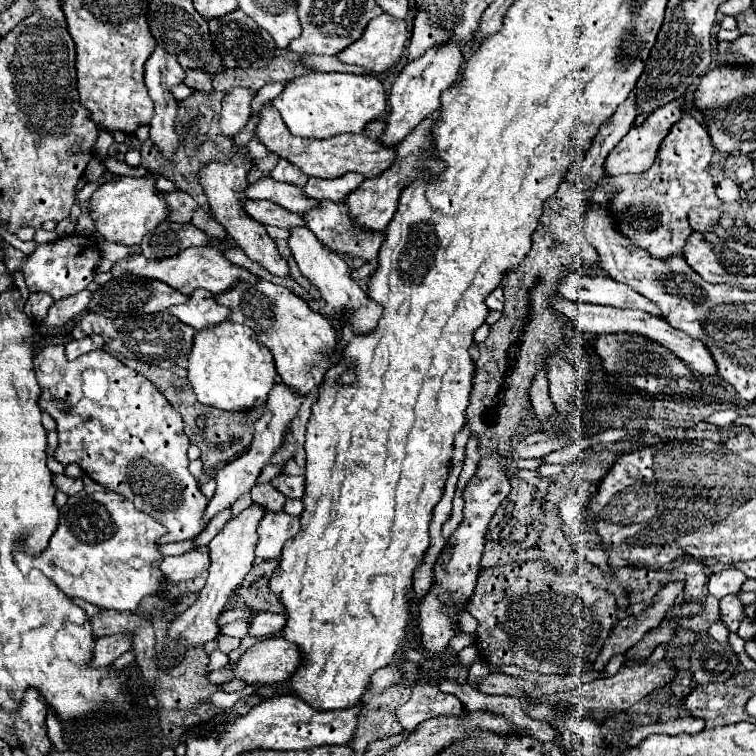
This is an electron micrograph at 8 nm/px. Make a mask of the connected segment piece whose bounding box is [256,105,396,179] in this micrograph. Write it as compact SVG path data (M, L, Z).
M264 105L258 113L260 121L256 127L256 137L266 145L270 153L276 153L278 157L284 157L286 161L294 163L302 173L308 177L320 177L320 179L336 179L344 173L362 173L366 179L382 175L396 159L396 147L382 145L380 137L384 131L384 121L374 119L368 123L368 129L360 135L336 135L334 139L298 139L286 131L286 125L282 123L282 117L278 111L274 111L272 105Z

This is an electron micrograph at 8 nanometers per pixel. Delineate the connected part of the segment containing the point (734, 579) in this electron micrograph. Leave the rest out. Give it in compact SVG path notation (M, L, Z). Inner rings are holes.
M736 569L720 571L709 578L706 589L708 594L714 595L716 599L722 599L730 593L738 593L744 581L746 581L746 575L742 571L736 571Z

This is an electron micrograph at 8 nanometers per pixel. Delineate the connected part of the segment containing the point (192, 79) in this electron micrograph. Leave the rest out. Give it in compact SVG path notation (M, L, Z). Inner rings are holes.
M186 71L186 79L184 83L188 87L192 87L194 91L198 93L204 93L204 95L210 95L214 89L212 89L212 77L206 75L204 71Z

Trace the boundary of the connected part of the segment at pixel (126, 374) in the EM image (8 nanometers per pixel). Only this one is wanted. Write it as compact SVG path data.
M62 345L40 349L34 355L34 373L40 383L38 407L40 411L48 413L58 425L60 447L56 451L56 459L62 465L80 465L82 471L96 483L108 487L114 493L124 495L140 511L148 513L158 523L162 523L168 533L160 537L160 543L194 539L206 529L208 521L204 519L204 511L208 507L208 499L200 493L198 481L188 471L186 451L190 441L184 435L182 417L164 399L164 395L156 389L154 383L150 383L144 375L126 367L114 355L102 349L68 361Z

